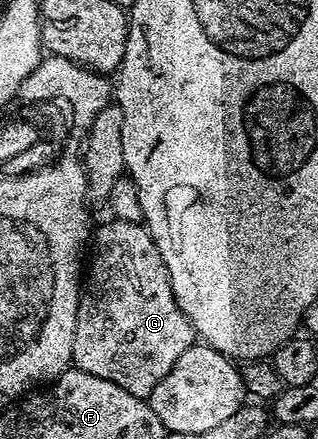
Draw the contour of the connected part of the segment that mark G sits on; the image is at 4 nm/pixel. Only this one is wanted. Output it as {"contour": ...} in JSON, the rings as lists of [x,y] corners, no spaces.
{"contour":[[[117,218],[107,221],[95,227],[90,242],[90,261],[74,328],[72,366],[111,380],[118,388],[146,400],[158,380],[174,368],[178,356],[194,344],[194,331],[174,300],[166,260],[162,260],[148,227]]]}

